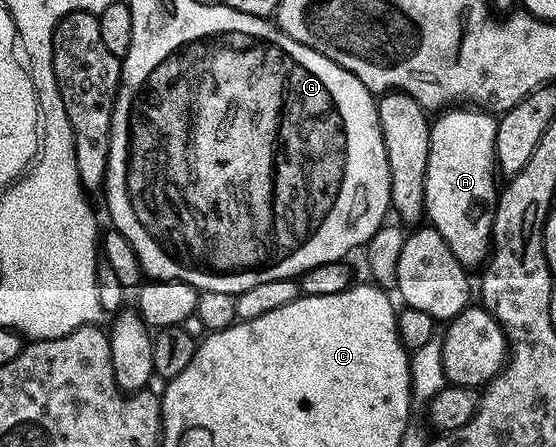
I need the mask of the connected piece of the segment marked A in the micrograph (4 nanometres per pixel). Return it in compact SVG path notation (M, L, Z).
M456 107L431 124L431 151L425 187L425 214L429 224L452 248L463 267L483 266L493 248L494 220L488 209L499 200L498 122L485 110Z

